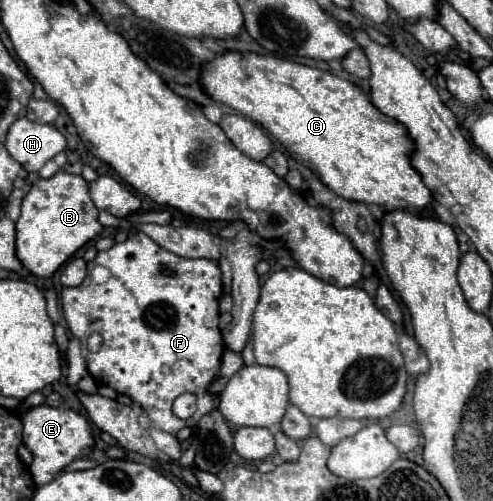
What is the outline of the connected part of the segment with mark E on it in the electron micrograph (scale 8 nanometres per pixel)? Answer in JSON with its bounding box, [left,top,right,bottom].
[20,405,94,485]

